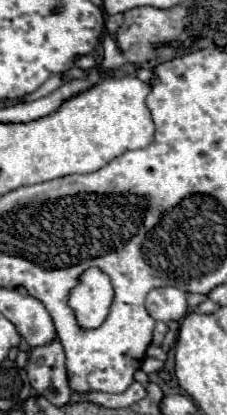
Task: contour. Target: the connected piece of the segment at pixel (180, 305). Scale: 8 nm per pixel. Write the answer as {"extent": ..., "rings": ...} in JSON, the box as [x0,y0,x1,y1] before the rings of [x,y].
{"extent":[145,286,187,320],"rings":[[[165,286],[165,288],[153,288],[147,294],[145,308],[153,320],[181,320],[187,314],[187,294],[179,288]]]}

